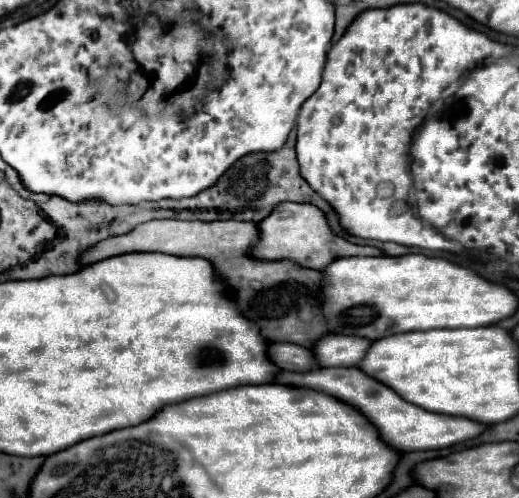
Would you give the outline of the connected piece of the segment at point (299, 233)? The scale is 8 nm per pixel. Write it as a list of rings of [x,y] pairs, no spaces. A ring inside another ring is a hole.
[[[279,203],[261,223],[257,223],[257,229],[259,229],[259,239],[251,245],[251,251],[249,251],[253,259],[265,259],[265,261],[289,259],[299,267],[325,269],[331,261],[339,257],[381,255],[377,247],[353,245],[347,239],[333,235],[323,213],[317,207],[305,205],[305,203]]]

